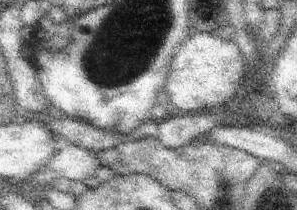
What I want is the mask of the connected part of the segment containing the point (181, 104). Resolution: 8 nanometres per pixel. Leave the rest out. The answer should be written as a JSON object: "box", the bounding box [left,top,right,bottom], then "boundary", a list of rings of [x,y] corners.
{"box":[165,31,246,113],"boundary":[[[193,31],[173,57],[165,90],[169,93],[174,108],[199,113],[233,104],[238,90],[244,85],[246,63],[239,46],[219,33]]]}

